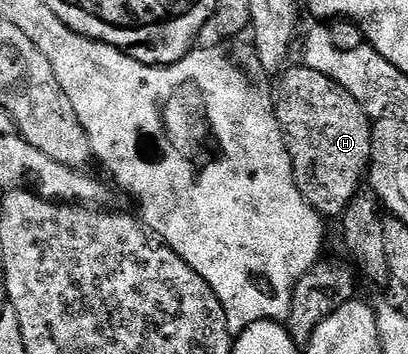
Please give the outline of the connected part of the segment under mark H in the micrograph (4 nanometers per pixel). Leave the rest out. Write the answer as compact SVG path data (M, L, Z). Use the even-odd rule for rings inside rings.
M304 64L290 65L282 76L273 103L284 134L294 180L302 197L320 216L342 216L368 171L373 122L344 87Z

